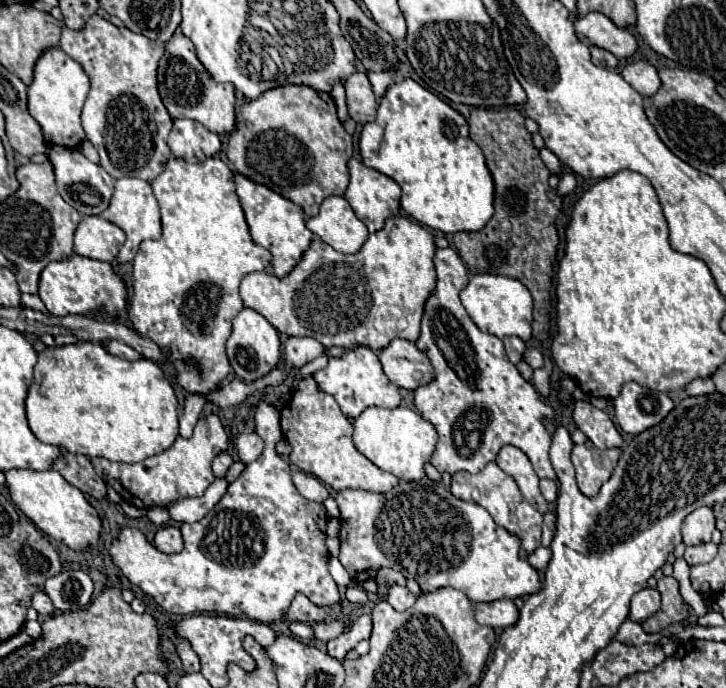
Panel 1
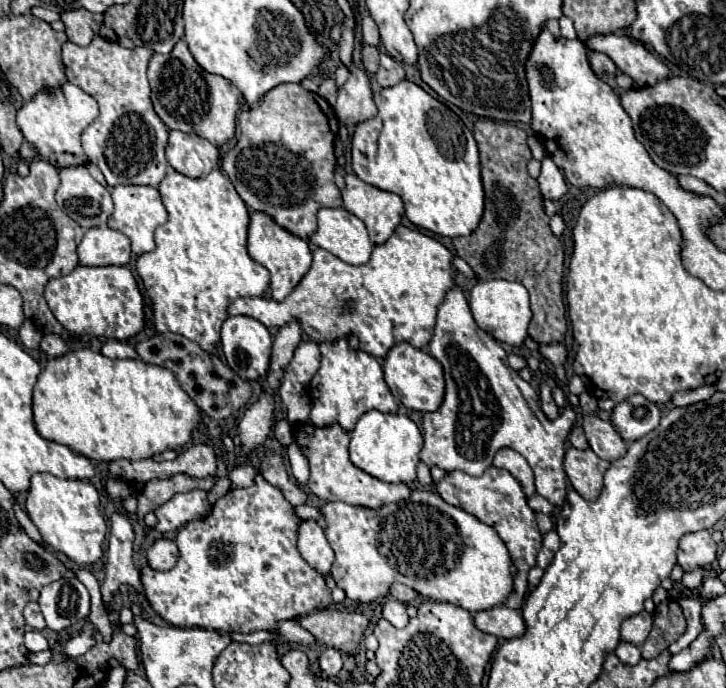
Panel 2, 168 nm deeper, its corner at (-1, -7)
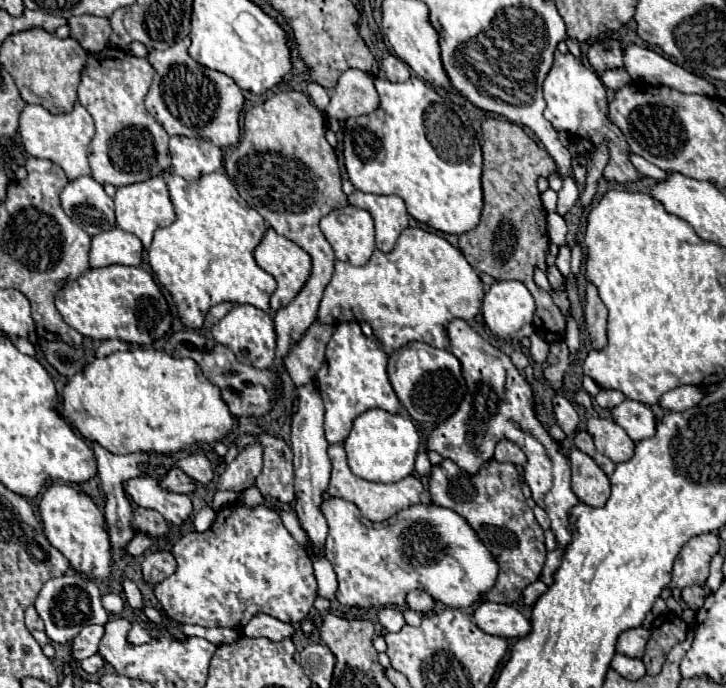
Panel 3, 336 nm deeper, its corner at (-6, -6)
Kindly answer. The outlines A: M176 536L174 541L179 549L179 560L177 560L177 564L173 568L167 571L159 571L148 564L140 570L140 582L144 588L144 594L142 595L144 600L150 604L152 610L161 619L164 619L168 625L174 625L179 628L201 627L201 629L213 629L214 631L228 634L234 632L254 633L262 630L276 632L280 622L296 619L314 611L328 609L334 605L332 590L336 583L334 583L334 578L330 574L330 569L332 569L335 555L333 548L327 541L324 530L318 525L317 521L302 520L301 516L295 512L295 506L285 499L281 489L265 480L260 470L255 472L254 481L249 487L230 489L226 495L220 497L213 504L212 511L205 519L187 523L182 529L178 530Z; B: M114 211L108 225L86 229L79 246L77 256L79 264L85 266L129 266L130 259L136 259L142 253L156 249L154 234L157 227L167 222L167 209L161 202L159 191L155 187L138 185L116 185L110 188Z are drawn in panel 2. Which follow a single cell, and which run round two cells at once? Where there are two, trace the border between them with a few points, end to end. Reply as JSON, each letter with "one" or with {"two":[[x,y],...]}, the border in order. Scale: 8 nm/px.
{"A":{"two":[[304,521],[299,526],[296,547],[300,554],[326,577],[326,584],[331,590]]},"B":{"two":[[107,225],[120,231],[129,240],[132,257]]}}

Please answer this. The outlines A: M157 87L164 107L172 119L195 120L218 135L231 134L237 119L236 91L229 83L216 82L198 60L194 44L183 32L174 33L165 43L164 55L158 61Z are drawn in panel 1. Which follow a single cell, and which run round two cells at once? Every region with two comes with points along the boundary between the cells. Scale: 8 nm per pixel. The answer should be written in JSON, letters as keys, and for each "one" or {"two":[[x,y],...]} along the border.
{"A":"one"}

